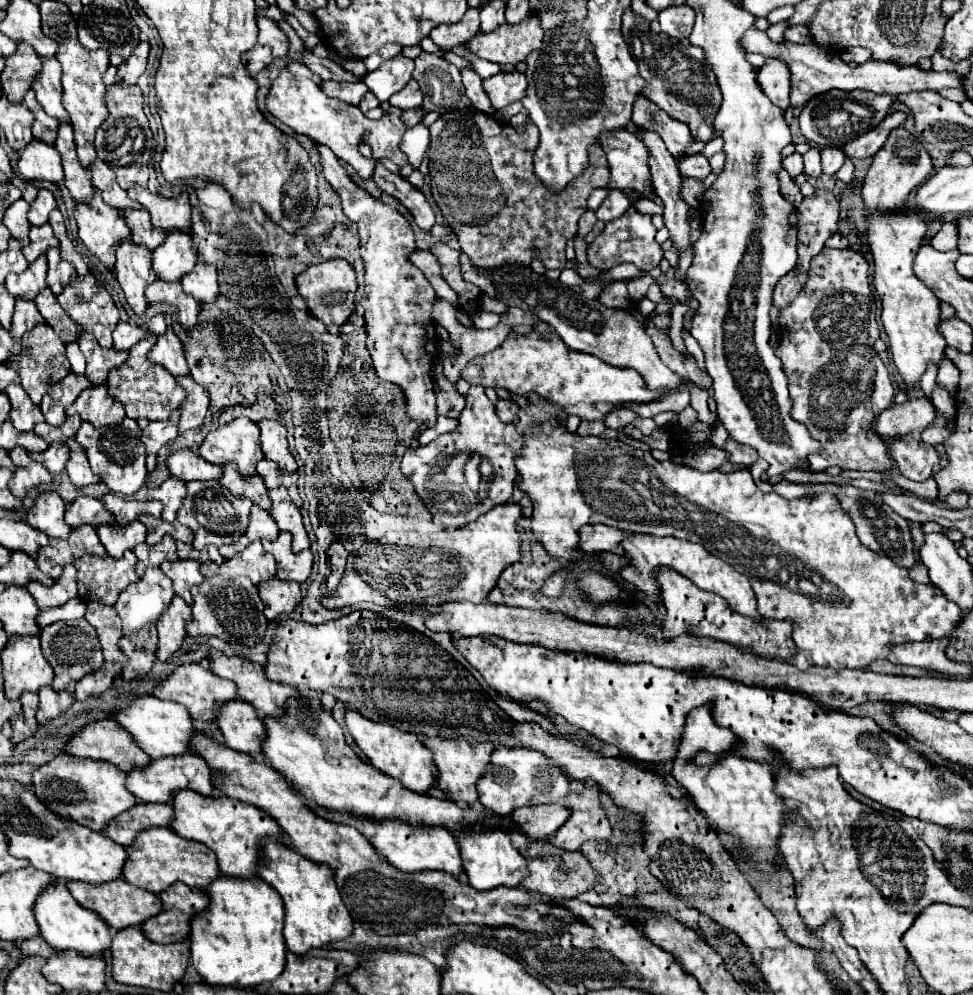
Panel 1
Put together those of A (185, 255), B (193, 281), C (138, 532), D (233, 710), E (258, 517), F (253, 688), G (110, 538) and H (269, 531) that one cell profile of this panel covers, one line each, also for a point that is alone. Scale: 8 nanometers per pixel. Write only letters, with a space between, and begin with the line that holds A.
A
B
C G
D
E H
F

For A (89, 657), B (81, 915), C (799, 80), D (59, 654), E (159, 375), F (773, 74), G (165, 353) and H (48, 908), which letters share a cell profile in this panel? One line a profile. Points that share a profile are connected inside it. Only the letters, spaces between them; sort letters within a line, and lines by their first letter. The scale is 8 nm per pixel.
A D
B H
C
E
F
G

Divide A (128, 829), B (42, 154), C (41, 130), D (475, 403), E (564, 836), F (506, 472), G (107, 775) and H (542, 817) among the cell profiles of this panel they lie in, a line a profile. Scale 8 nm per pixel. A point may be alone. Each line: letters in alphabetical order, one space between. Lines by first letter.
A
B
C
D F
E
G
H

